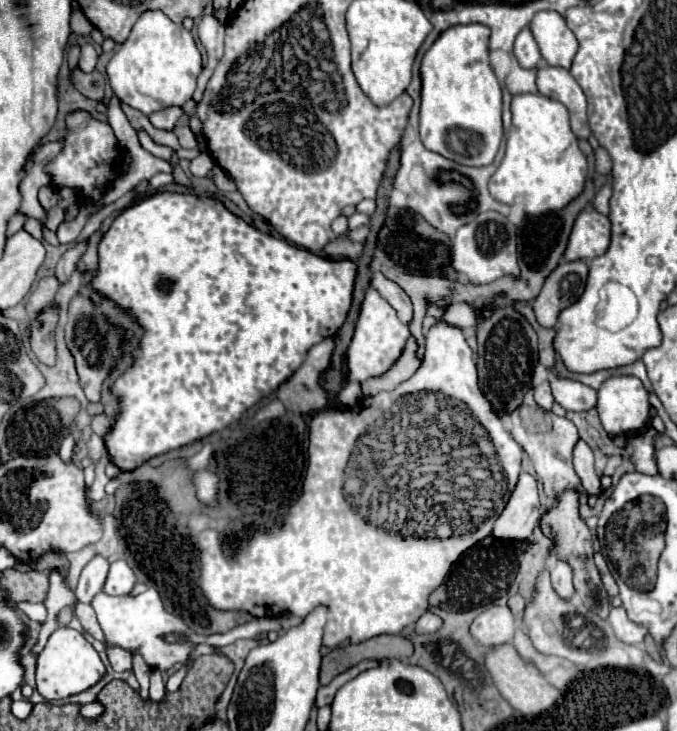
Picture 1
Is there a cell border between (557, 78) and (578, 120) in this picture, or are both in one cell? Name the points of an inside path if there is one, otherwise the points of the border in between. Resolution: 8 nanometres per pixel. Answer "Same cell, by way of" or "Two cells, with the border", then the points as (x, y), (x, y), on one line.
Same cell, by way of (565, 99)

